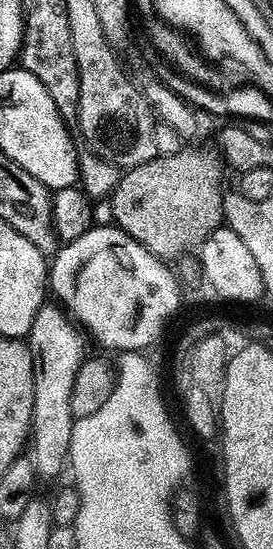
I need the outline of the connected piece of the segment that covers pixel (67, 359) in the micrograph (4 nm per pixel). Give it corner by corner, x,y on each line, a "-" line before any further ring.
45,303
40,306
32,330
26,338
34,363
30,460
41,478
56,477
63,469
65,472
74,420
70,411
70,391
74,391
74,375
78,375
78,367
82,367
90,353
84,342
85,330
59,304
53,304

